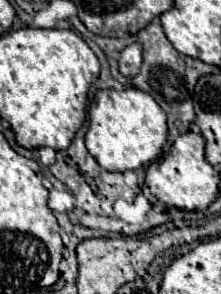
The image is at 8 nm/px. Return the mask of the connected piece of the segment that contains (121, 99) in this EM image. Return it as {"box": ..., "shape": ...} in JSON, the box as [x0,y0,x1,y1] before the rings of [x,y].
{"box":[86,85,166,171],"shape":[[[132,85],[122,91],[102,89],[94,95],[88,109],[90,125],[86,133],[86,149],[106,171],[128,171],[148,165],[162,149],[166,141],[166,115],[160,105],[148,95]]]}

